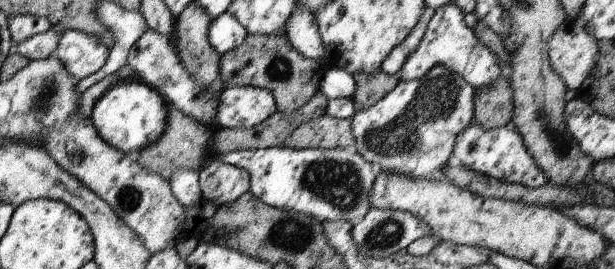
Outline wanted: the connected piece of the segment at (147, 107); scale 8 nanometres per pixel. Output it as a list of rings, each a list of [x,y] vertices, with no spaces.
[[[137,79],[116,84],[111,90],[107,90],[106,95],[101,96],[96,104],[90,119],[100,131],[100,136],[113,145],[113,148],[134,157],[141,150],[161,140],[167,126],[168,106],[156,89]]]

